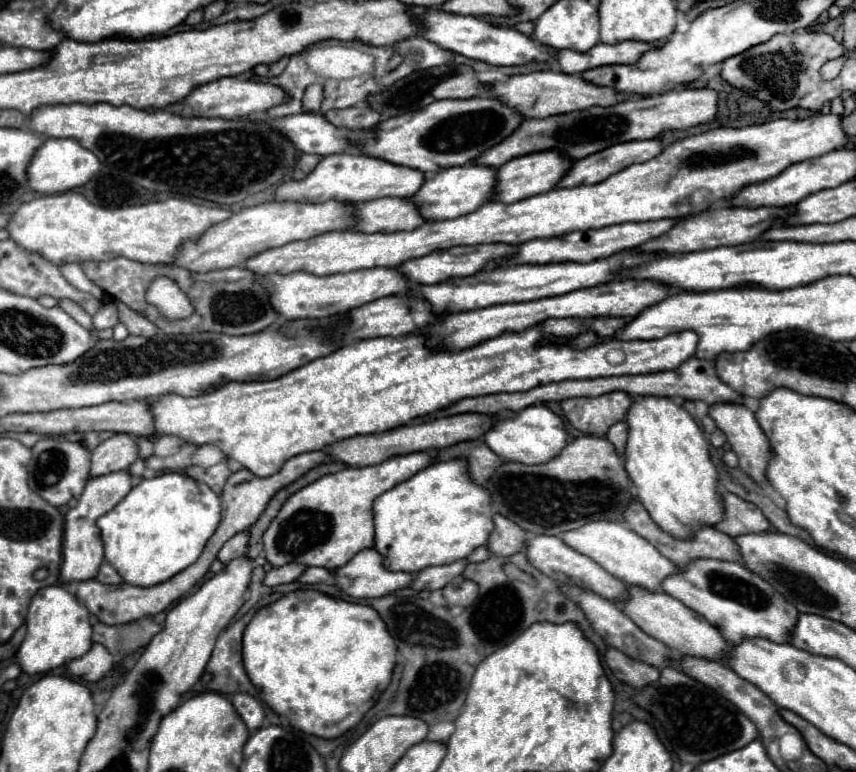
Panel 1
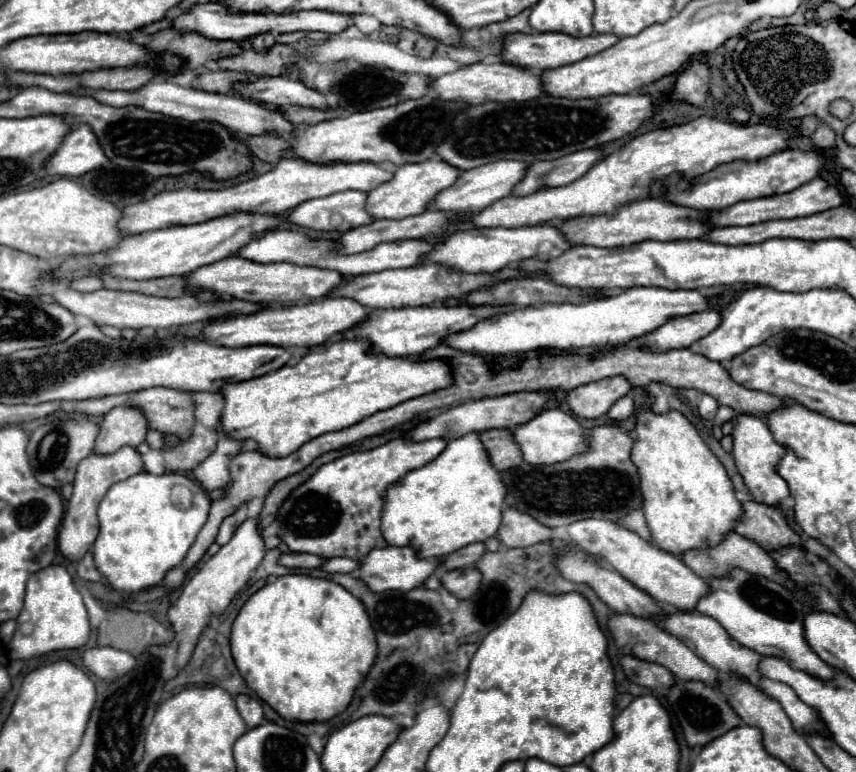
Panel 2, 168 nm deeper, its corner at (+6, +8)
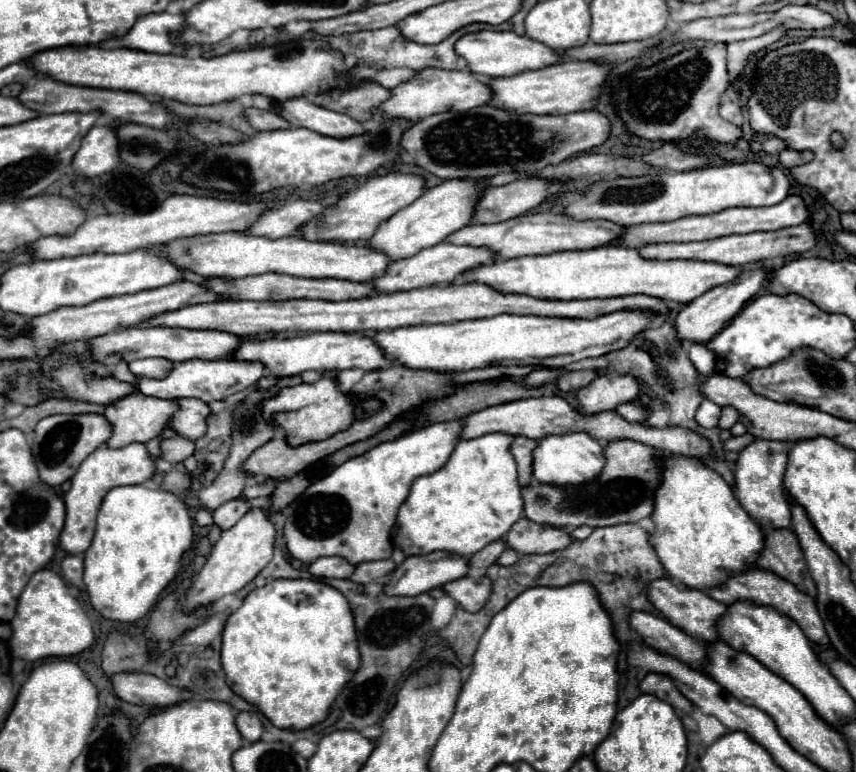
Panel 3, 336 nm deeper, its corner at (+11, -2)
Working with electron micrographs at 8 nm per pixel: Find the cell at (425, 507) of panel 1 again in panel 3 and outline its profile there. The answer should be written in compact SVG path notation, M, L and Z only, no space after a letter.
M487 433L477 439L459 441L449 461L439 471L417 477L391 529L393 545L405 555L447 551L467 557L501 539L523 515L515 461L507 451L511 439L513 437L505 433Z

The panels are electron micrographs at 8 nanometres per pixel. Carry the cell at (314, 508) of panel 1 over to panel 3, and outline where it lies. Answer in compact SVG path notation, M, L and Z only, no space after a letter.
M447 421L447 423L435 423L423 427L395 441L381 443L379 447L373 447L371 451L345 461L343 465L333 469L327 477L311 483L311 487L307 487L307 491L303 491L303 495L299 495L283 511L287 515L283 537L287 541L289 555L293 559L299 559L301 563L313 563L319 557L341 557L351 565L359 565L363 561L387 559L387 551L389 551L389 559L391 559L393 553L391 527L395 523L399 505L407 499L415 477L431 475L447 463L451 451L459 441L459 431L461 431L461 421Z

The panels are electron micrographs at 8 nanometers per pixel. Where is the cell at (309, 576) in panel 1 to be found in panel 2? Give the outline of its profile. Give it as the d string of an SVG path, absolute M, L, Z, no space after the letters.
M334 557L334 559L328 559L322 569L328 571L328 573L354 573L358 571L360 567L360 561L354 561L354 559L346 559L346 557Z

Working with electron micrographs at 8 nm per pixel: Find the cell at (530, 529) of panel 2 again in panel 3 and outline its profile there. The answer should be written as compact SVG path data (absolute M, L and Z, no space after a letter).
M519 519L509 533L503 537L505 545L519 555L529 553L551 553L569 545L571 537L565 529L543 527L539 523L531 523L529 519Z

